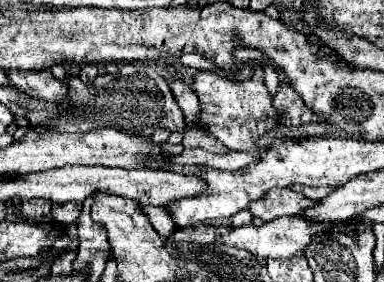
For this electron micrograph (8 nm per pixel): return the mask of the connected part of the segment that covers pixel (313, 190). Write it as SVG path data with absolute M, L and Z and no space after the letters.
M291 185L291 189L293 191L297 191L297 193L301 193L303 197L307 197L307 199L311 199L311 201L315 201L315 199L323 199L325 195L329 195L329 191L333 191L331 187L305 187L305 185Z

